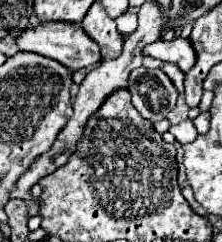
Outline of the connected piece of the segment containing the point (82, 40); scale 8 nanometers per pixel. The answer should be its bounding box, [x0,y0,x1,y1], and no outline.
[17,23,103,73]

